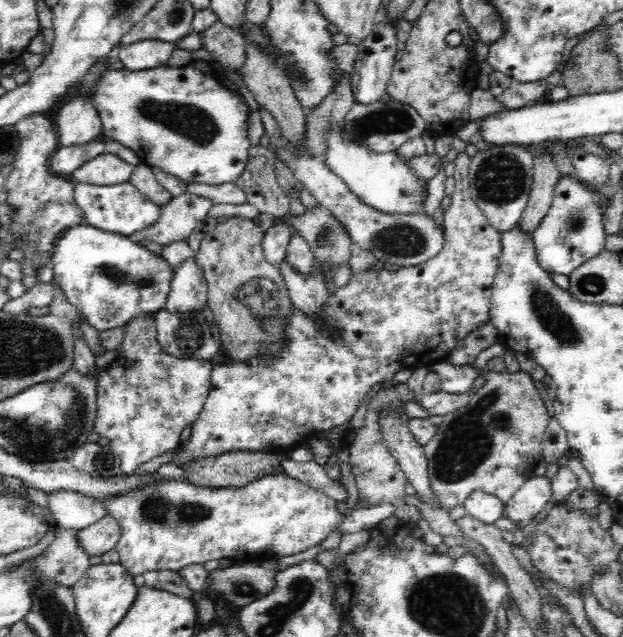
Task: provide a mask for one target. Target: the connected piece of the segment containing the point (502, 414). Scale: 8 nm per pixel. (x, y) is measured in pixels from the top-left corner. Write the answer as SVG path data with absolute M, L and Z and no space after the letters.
M522 370L512 374L507 371L487 371L484 377L486 381L483 387L470 392L469 403L445 413L442 423L435 427L435 435L423 445L433 502L442 509L463 504L477 490L496 495L506 504L513 493L532 476L532 469L541 459L542 439L550 420L541 388L533 384L529 375Z

